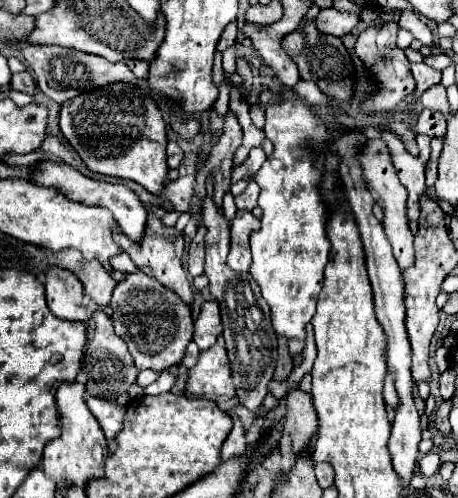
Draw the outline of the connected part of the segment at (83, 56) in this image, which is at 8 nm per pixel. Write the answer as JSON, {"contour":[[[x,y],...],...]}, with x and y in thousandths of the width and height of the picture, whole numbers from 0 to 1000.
{"contour":[[[59,86],[59,90],[46,90],[46,106],[55,118],[55,131],[76,151],[85,179],[107,199],[116,199],[124,207],[142,207],[142,203],[151,203],[194,179],[225,175],[234,167],[251,167],[251,163],[290,167],[299,159],[273,122],[238,127],[234,118],[225,118],[216,110],[194,110],[194,106],[164,102],[164,98],[142,98],[142,94],[124,94],[124,90],[63,90]]]}

